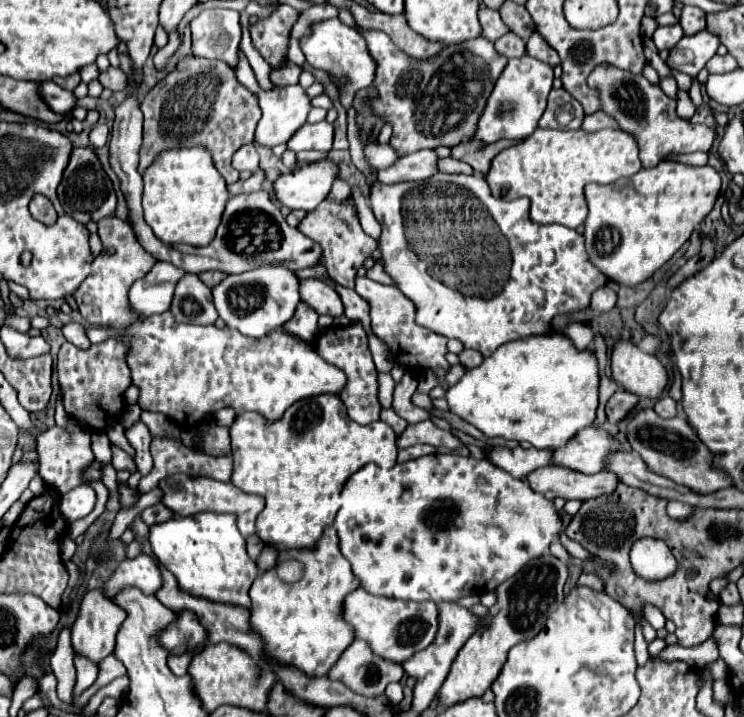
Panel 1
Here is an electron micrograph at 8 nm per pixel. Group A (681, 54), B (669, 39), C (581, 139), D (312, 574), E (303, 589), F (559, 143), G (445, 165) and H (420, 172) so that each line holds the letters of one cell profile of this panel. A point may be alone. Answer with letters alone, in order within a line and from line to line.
A
B
C F
D E
G
H

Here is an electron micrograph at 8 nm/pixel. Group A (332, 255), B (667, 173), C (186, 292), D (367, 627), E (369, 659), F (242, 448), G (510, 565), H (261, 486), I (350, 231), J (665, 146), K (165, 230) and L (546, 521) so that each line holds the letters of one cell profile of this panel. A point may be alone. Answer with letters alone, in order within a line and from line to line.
A I
B
C
D
E
F H
G L
J
K

